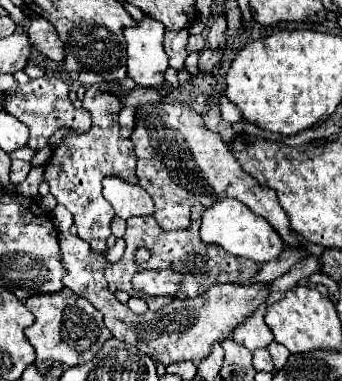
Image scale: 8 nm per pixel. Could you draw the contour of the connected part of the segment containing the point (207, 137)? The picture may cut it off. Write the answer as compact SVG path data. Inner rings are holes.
M145 103L145 105L139 105L137 113L135 113L135 129L133 129L131 141L135 145L135 155L137 155L139 185L145 187L145 191L153 197L153 201L155 201L153 217L157 219L157 223L163 231L187 229L191 207L195 203L201 203L203 207L211 207L215 201L221 201L225 197L233 197L233 199L245 203L253 213L265 217L279 231L285 245L299 247L299 243L289 235L289 229L291 229L289 217L285 217L285 211L281 209L273 189L261 185L249 173L245 173L237 165L237 159L231 155L231 151L229 151L227 143L221 139L221 135L215 131L209 131L205 127L201 115L193 107L189 107L187 103Z

